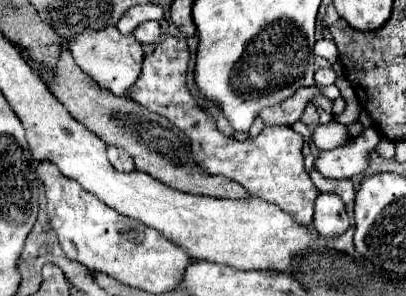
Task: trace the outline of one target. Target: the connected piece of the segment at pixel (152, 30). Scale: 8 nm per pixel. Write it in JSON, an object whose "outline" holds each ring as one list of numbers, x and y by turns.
{"outline":[[143,22,143,24,139,24,139,28,135,28,133,36,135,36,141,44,157,44,159,38,161,38,159,22]]}

